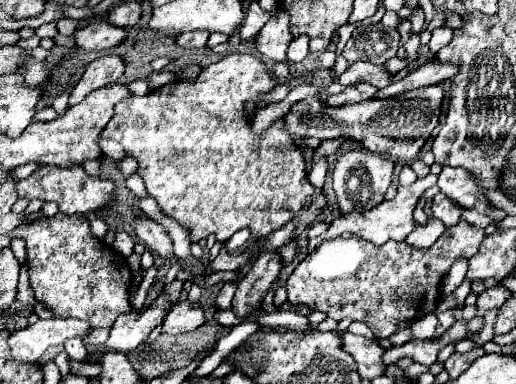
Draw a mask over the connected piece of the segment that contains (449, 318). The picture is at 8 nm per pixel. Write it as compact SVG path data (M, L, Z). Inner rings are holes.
M447 310L447 312L441 312L441 314L437 314L437 318L439 318L439 324L437 324L437 328L435 328L435 334L431 336L431 340L433 338L439 338L447 328L451 328L453 324L455 324L455 318L453 318L453 310Z

